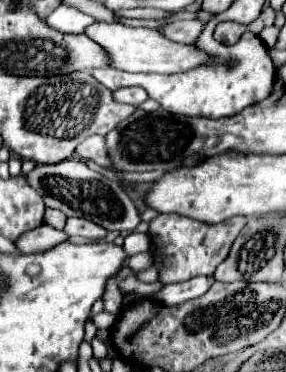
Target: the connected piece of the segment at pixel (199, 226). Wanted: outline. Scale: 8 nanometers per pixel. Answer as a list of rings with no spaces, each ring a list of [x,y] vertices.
[[[162,214],[154,218],[150,222],[148,236],[156,244],[160,260],[162,260],[162,266],[158,270],[160,282],[174,284],[174,282],[190,280],[194,276],[214,274],[216,266],[228,256],[230,246],[234,238],[240,234],[240,230],[244,228],[244,224],[246,224],[244,216],[236,216],[236,218],[230,218],[226,222],[212,224],[212,226],[206,226],[202,222],[196,222],[186,216],[178,216],[178,214]]]

